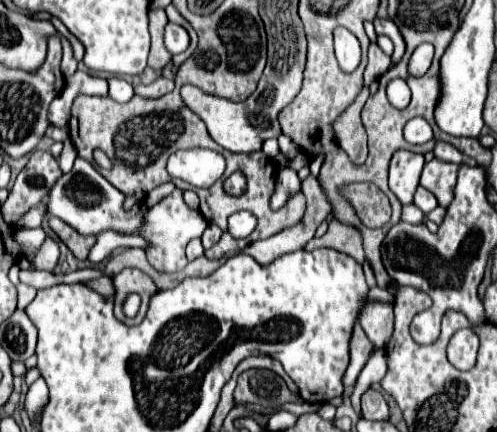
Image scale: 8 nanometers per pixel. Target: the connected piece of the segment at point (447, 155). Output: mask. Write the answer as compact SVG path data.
M436 141L436 145L434 145L434 155L436 155L438 159L442 159L442 161L452 161L452 163L456 163L456 165L460 165L460 163L476 165L476 161L474 161L472 157L460 153L454 145L450 145L450 143L442 143L442 141L440 141L440 143Z

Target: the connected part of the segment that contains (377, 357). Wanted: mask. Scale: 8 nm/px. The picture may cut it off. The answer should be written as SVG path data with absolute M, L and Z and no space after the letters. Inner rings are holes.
M378 349L368 363L364 365L364 369L360 371L354 391L352 391L352 407L360 413L360 397L364 391L368 391L368 387L372 387L372 383L378 383L384 377L384 369L386 369L386 359L384 359L384 349Z

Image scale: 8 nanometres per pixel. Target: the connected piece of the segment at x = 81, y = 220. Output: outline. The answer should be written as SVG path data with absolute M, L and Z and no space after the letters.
M76 157L74 169L68 175L62 175L52 187L52 191L48 193L46 213L62 219L80 235L96 235L106 229L118 233L136 233L142 223L146 205L136 203L130 211L124 211L122 205L124 205L124 195L116 187L112 187L88 161Z

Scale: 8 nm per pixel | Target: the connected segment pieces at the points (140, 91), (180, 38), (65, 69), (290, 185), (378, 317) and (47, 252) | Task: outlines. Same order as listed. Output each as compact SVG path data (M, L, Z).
M160 76L152 87L133 87L136 94L146 98L159 98L171 92L174 88L174 81Z
M168 23L166 25L166 47L172 55L182 53L188 47L188 33L180 25Z
M62 37L62 47L64 47L64 57L62 57L62 73L64 73L66 77L70 77L70 75L76 71L78 61L74 59L74 55L72 55L72 47L70 47L68 39L64 39L64 37Z
M280 167L278 171L278 187L276 187L276 193L272 195L272 201L270 201L270 207L274 211L278 211L292 193L298 193L300 191L300 179L296 175L296 171L292 167Z
M370 301L360 317L360 325L376 347L384 347L388 335L392 335L392 305Z
M46 239L34 257L34 265L36 269L52 271L56 263L58 263L58 243L54 239Z

